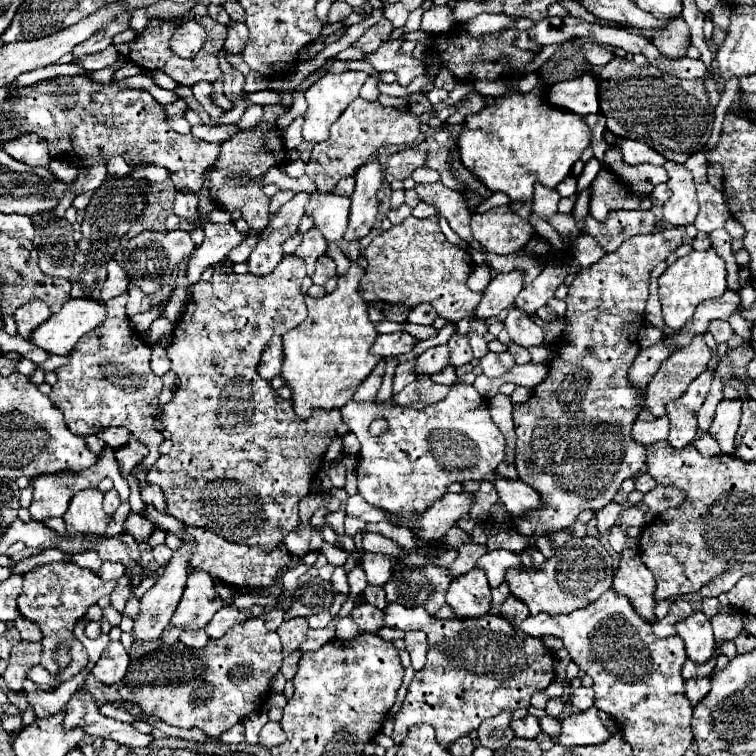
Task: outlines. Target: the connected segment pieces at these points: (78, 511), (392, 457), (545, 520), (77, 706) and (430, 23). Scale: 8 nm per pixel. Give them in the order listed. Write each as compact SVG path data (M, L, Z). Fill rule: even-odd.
M81 490L73 496L67 514L63 516L67 524L67 534L103 534L111 516L103 512L103 492Z
M457 382L449 390L443 402L431 404L423 410L399 406L395 404L393 398L389 398L387 402L379 402L379 400L353 402L351 400L341 408L341 418L361 442L361 454L357 462L359 494L369 506L387 512L389 518L393 518L393 514L401 518L409 518L415 512L423 512L427 504L433 504L445 494L451 482L483 480L487 474L495 472L495 468L501 464L505 456L503 454L505 438L489 416L487 400L471 384L463 384L463 382ZM375 419L383 419L387 422L387 430L377 438L369 434L369 426Z
M679 228L631 236L615 252L581 270L569 286L567 326L555 344L549 376L527 402L513 406L517 476L541 496L539 508L525 516L511 514L521 536L567 530L583 510L607 506L621 482L645 466L645 446L631 438L631 426L645 406L645 392L627 380L627 370L641 350L637 336L645 322L651 270L681 244Z
M85 684L79 686L79 690L69 698L63 712L65 712L63 726L67 730L81 728L87 734L93 734L105 740L115 740L117 744L127 744L133 748L143 748L143 746L149 746L151 742L149 734L137 732L131 724L105 718L99 712L99 706L93 700L93 696L85 690Z
M433 6L423 14L423 22L421 22L423 32L441 34L441 32L449 32L453 26L455 26L455 18L449 6Z

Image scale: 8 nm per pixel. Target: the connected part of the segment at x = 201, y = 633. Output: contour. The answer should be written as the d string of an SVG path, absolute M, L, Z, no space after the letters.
M195 630L195 632L183 632L179 638L183 644L187 644L189 648L203 648L209 640L205 630Z

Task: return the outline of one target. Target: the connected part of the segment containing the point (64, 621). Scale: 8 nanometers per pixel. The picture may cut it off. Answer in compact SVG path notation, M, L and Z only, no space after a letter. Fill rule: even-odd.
M53 562L53 564L45 564L45 566L37 566L31 572L25 574L23 580L23 590L17 598L19 602L19 612L31 620L37 622L41 632L43 632L43 652L41 652L41 664L53 674L57 676L57 682L53 684L53 688L61 686L63 682L71 680L75 674L79 674L85 666L87 666L87 652L83 648L83 644L75 636L73 636L73 628L75 624L85 616L87 608L97 604L97 600L105 594L111 594L113 588L117 586L115 580L105 582L101 580L95 572L87 570L87 568L79 568L73 562ZM57 644L69 644L71 654L73 654L73 662L67 670L61 670L57 666L57 662L53 660L53 650Z

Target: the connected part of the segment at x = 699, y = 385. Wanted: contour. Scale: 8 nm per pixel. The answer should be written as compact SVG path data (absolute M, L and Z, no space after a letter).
M711 370L703 372L679 400L671 400L667 404L667 416L671 420L669 444L673 448L685 448L697 438L697 410L709 392L713 376L715 374Z

